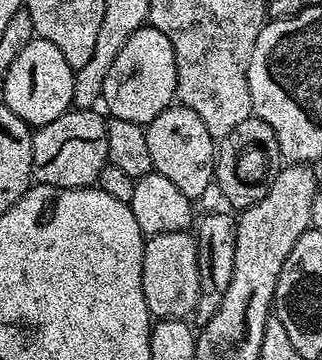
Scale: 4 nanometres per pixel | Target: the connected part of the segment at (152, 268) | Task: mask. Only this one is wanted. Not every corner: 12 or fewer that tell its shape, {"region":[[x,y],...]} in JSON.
{"region":[[195,234],[145,242],[151,318],[189,318],[200,299]]}

